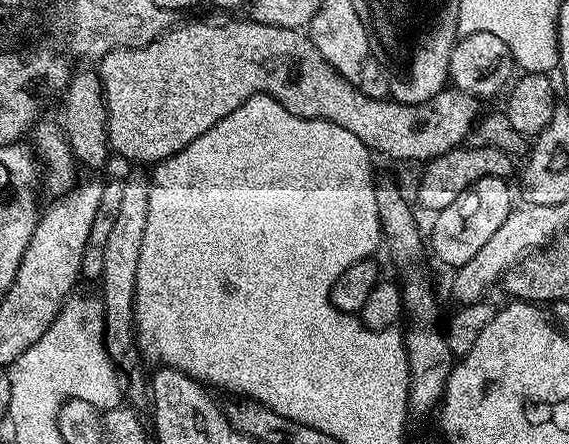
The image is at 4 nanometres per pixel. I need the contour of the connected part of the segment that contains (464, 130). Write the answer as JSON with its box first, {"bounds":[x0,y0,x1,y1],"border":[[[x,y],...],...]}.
{"bounds":[99,18,479,166],"border":[[[252,18],[225,20],[222,24],[208,24],[205,20],[180,24],[138,48],[111,50],[99,61],[109,147],[125,160],[148,166],[160,164],[179,154],[188,144],[195,142],[195,138],[207,134],[207,130],[243,106],[243,102],[252,96],[269,96],[304,120],[326,120],[335,126],[343,126],[343,130],[351,130],[359,142],[366,144],[370,153],[382,152],[393,160],[428,162],[439,158],[439,154],[447,154],[452,148],[466,143],[479,116],[478,97],[449,86],[422,104],[400,104],[392,98],[369,98],[354,81],[340,76],[330,66],[304,31],[295,28],[261,24]]]}

